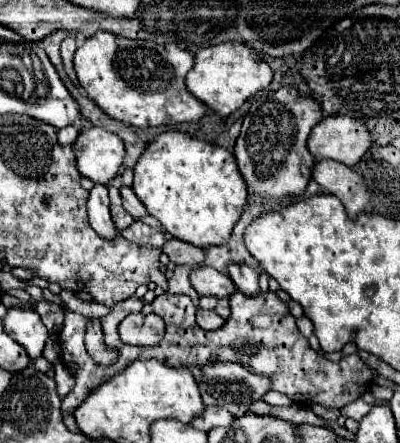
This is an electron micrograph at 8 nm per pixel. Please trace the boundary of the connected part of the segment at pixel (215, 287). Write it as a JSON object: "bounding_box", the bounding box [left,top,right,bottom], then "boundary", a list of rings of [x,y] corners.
{"bounding_box":[192,267,236,299],"boundary":[[[194,267],[192,273],[192,285],[198,291],[198,295],[210,295],[216,299],[228,299],[234,291],[236,285],[230,279],[230,275],[220,273],[216,269],[208,269],[208,267]]]}

